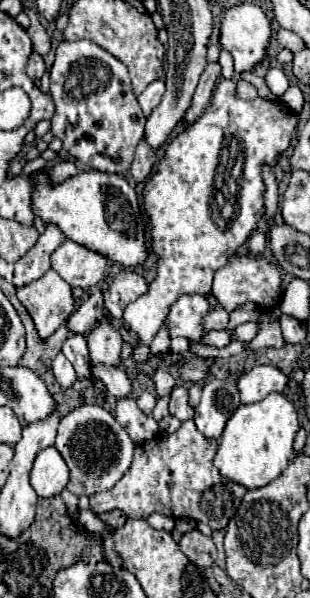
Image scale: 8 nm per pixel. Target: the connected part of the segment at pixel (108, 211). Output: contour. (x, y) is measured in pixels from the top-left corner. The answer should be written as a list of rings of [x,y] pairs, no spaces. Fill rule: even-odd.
[[[40,169],[28,177],[32,185],[32,211],[44,225],[56,225],[68,239],[80,243],[122,267],[136,267],[146,259],[146,229],[140,217],[134,187],[116,173],[80,171],[62,183],[52,183],[48,171]]]

